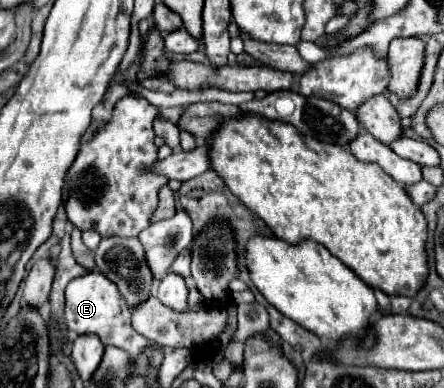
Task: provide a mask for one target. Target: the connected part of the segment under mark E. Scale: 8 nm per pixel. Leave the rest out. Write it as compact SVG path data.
M90 270L88 274L78 276L68 284L66 288L66 326L76 336L96 334L104 346L116 346L130 354L138 354L138 350L144 350L146 346L158 346L142 338L130 326L130 308L124 296L114 286L114 282L110 282L98 270Z

